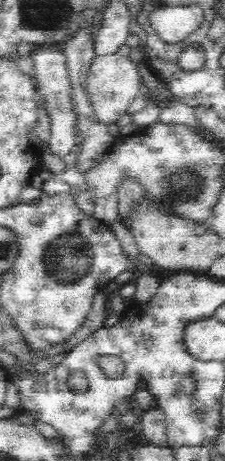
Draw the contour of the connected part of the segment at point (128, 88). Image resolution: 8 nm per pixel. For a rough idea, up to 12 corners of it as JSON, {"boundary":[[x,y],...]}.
{"boundary":[[97,56],[87,90],[95,117],[112,125],[143,93],[128,56]]}

